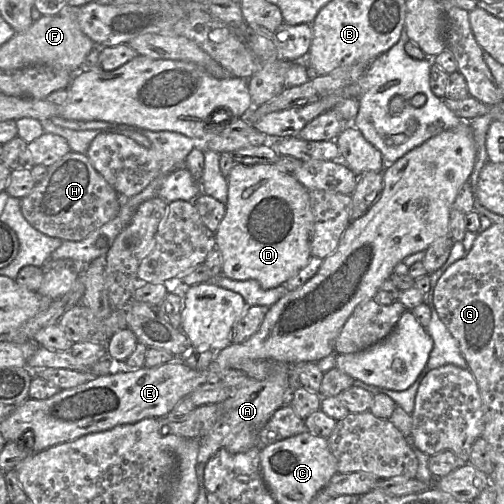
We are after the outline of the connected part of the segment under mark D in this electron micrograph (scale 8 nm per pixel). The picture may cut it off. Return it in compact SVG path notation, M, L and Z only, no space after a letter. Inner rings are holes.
M235 163L226 180L226 212L215 232L216 248L222 255L222 274L233 280L256 280L266 290L284 285L312 257L310 242L314 216L309 190L292 173L279 169L275 164Z

